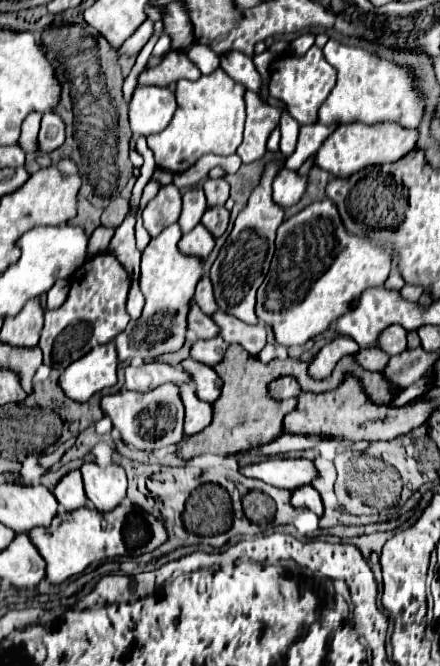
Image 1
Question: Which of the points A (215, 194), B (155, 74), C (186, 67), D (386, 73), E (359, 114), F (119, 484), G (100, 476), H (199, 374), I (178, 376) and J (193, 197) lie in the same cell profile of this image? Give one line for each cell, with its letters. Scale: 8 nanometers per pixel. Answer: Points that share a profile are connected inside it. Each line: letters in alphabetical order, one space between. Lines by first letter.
A
B C
D E
F G
H
I
J

